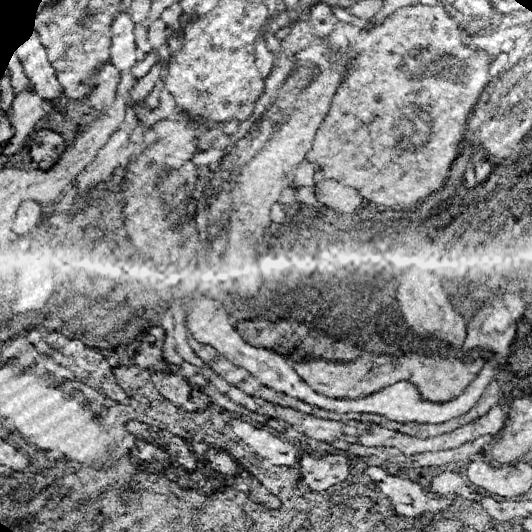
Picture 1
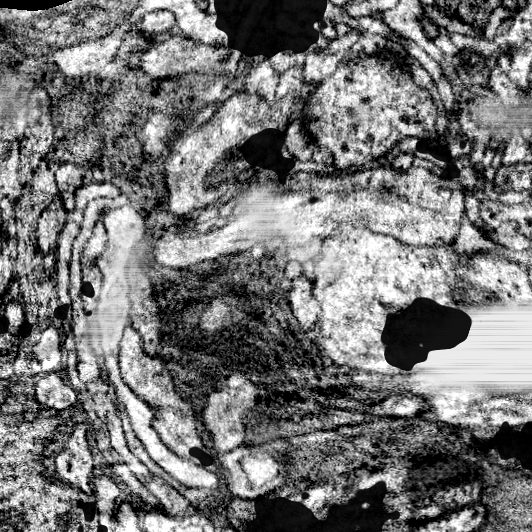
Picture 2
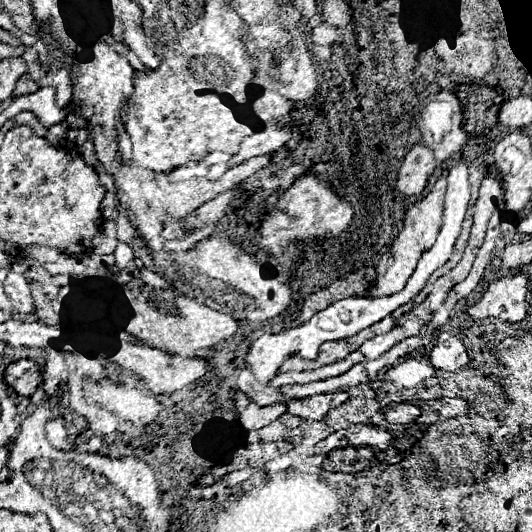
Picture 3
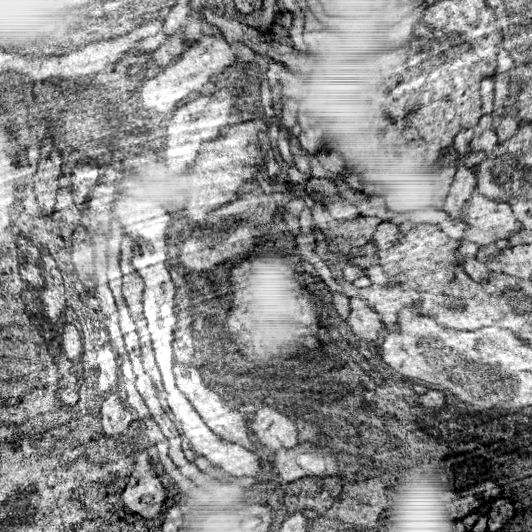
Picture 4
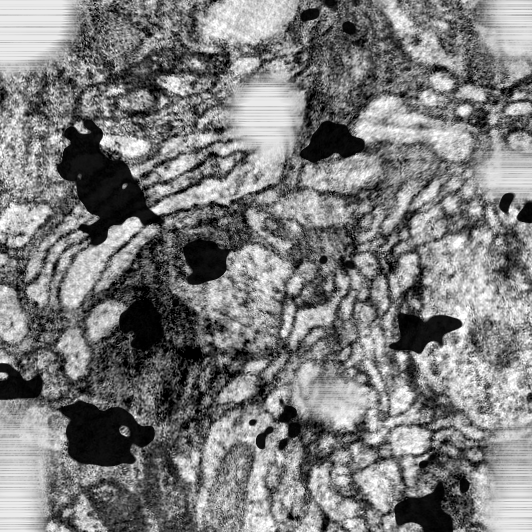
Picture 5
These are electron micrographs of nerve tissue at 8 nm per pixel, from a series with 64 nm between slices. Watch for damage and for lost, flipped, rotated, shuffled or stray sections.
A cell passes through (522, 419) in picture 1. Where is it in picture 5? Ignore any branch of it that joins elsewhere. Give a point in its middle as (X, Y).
(5, 312)

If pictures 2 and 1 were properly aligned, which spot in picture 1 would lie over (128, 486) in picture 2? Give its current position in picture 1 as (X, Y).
(455, 462)

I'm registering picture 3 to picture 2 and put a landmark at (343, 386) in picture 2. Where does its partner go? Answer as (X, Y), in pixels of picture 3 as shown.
(314, 85)

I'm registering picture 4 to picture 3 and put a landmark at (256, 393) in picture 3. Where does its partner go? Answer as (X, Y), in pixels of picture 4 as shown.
(116, 194)

